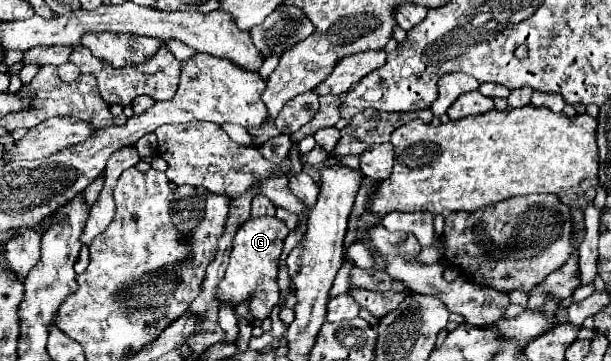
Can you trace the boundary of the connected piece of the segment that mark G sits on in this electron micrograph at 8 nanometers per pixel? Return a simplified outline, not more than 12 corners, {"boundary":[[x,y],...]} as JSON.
{"boundary":[[247,220],[233,238],[215,298],[249,302],[265,320],[279,300],[277,268],[289,228]]}

